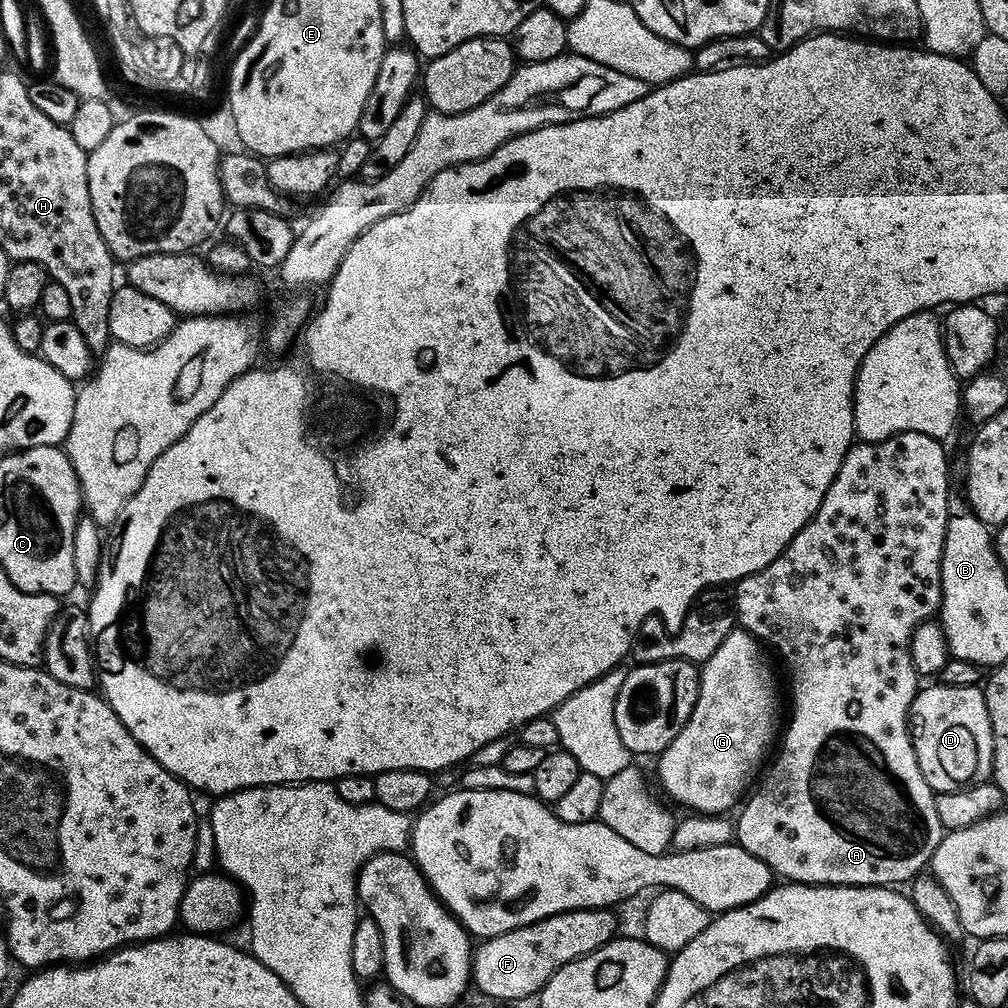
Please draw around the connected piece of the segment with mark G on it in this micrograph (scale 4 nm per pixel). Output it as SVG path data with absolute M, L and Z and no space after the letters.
M733 630L722 646L714 650L710 659L703 661L700 668L700 693L694 710L674 742L670 742L666 751L659 753L660 765L656 768L660 784L668 791L669 798L677 800L684 808L690 808L686 810L715 816L727 813L727 808L735 809L745 795L744 787L753 783L752 775L756 771L759 773L765 763L764 755L776 732L776 680L772 677L771 666L764 661L763 651L765 649L761 641L755 636L743 630Z

